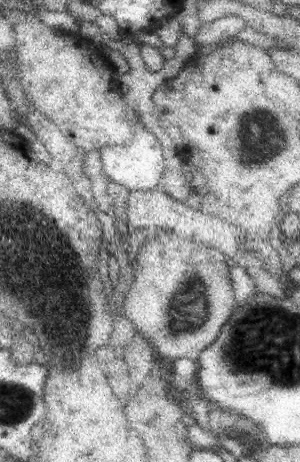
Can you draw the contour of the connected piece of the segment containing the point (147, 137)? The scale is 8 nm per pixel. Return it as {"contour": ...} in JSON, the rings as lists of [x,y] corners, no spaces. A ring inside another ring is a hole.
{"contour":[[[128,109],[128,116],[133,122],[133,140],[128,147],[104,147],[102,153],[102,165],[104,165],[104,173],[108,175],[108,179],[112,179],[114,183],[122,185],[122,189],[132,191],[133,193],[152,193],[156,190],[158,183],[161,181],[162,171],[164,171],[164,159],[162,159],[162,147],[156,141],[156,137],[152,137],[152,133],[148,133],[144,126],[138,122],[136,114]]]}

